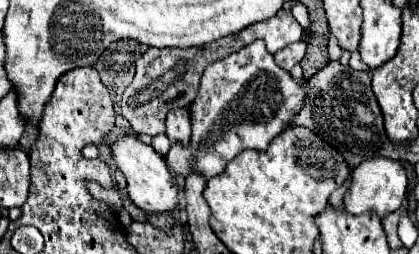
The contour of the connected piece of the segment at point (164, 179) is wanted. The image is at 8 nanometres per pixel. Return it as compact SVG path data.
M120 135L114 143L108 143L108 151L112 155L114 165L128 181L128 195L130 199L148 213L164 213L172 211L178 205L178 187L174 175L164 163L164 157L154 151L154 147L142 143L138 135Z

